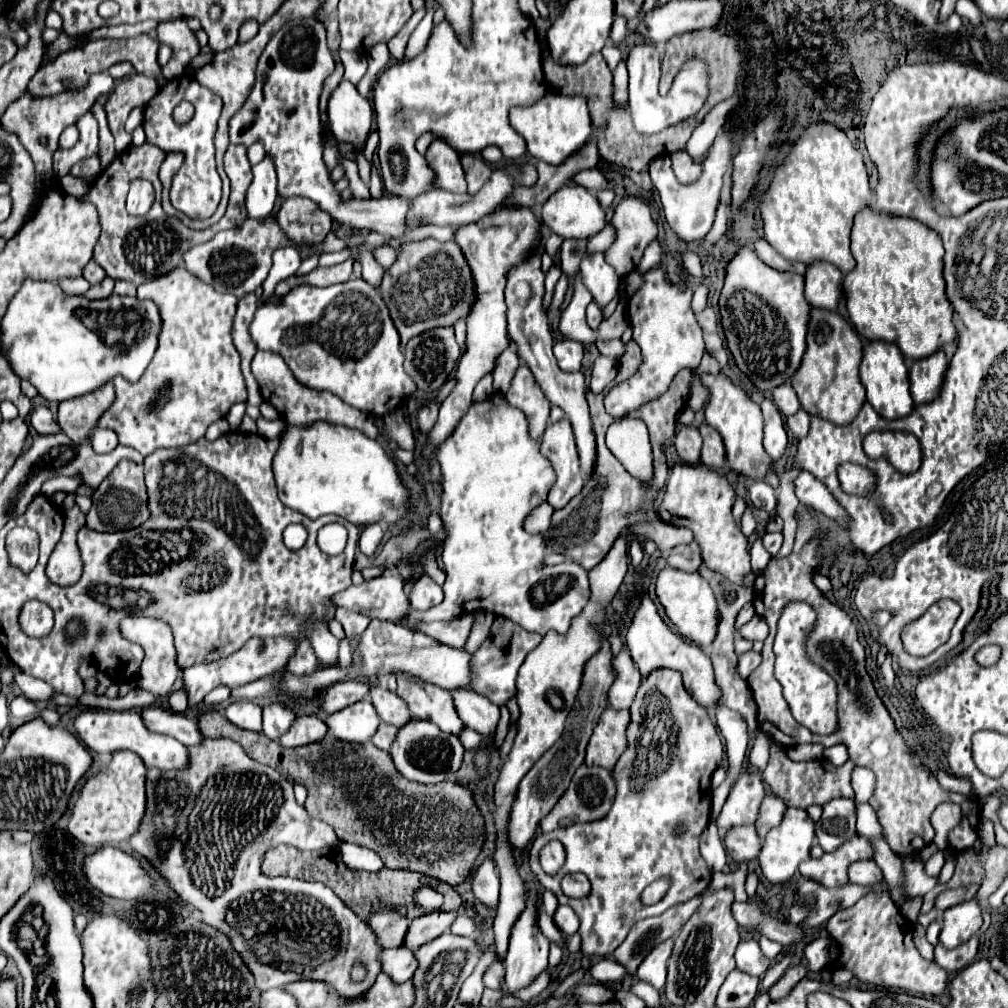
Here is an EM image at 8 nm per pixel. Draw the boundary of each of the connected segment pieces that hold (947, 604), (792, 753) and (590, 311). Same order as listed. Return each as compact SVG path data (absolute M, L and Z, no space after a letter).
M954 600L936 602L924 616L908 624L902 632L905 650L915 656L928 656L950 638L950 630L960 616L960 606Z
M798 744L794 748L788 748L788 756L792 760L812 760L822 758L822 746L820 744Z
M594 300L586 308L586 320L588 320L590 328L598 328L598 324L602 322L602 312L600 312L598 304L594 304Z

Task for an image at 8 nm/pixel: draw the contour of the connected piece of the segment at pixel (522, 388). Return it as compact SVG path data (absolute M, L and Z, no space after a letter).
M520 362L510 388L506 392L506 398L512 406L524 410L524 414L530 420L530 436L540 438L546 430L546 422L550 416L550 402L546 400L546 394L538 386L534 374L526 366L526 362Z

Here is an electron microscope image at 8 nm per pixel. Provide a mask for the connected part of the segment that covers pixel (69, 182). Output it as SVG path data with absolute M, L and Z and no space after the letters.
M64 176L60 178L60 188L66 192L66 194L72 194L72 196L84 196L86 190L88 190L88 182L84 180L78 180L74 176Z

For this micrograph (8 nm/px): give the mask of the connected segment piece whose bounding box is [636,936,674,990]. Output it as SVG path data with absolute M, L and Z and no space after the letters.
M674 936L670 940L666 940L666 944L658 944L658 948L654 948L654 952L650 952L646 956L646 960L642 960L642 964L638 966L638 972L636 972L642 982L648 982L658 990L664 988L664 984L666 984L666 962L672 954L672 942L674 942Z

